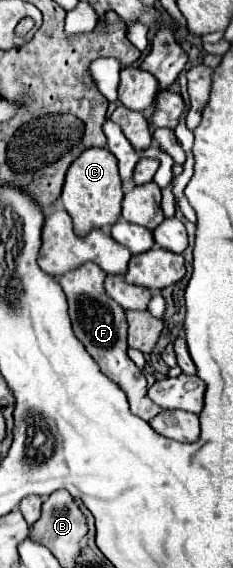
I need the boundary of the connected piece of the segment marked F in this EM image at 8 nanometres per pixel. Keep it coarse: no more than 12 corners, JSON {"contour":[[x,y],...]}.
{"contour":[[94,262],[58,282],[72,326],[102,372],[124,390],[132,414],[160,406],[126,354],[126,316],[104,294]]}

